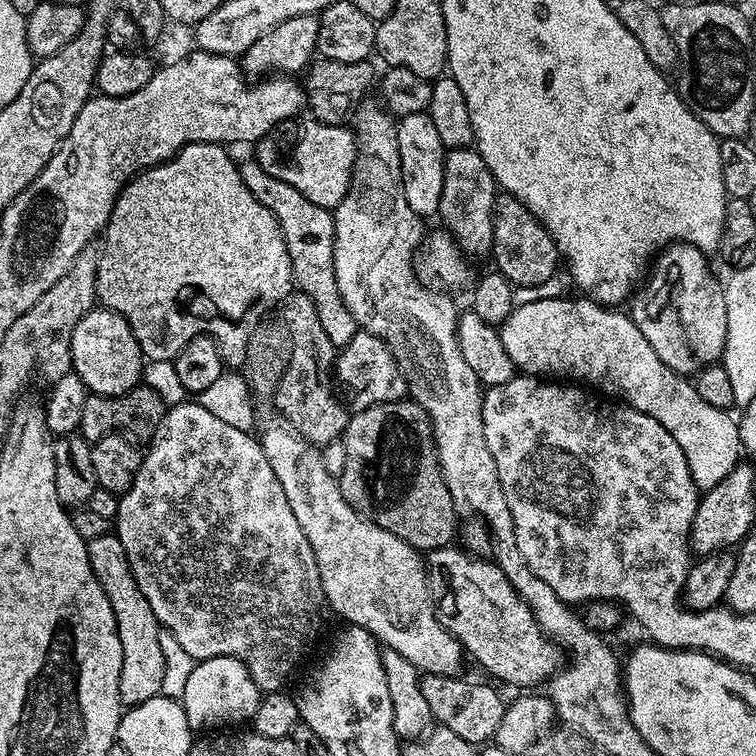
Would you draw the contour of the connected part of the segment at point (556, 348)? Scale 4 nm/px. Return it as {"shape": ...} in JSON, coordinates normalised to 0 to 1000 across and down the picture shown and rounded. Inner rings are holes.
{"shape":[[[782,394],[771,396],[684,401],[675,421],[659,434],[669,468],[675,468],[689,493],[766,505],[800,525],[832,534],[849,548],[860,548],[902,590],[922,647],[950,643],[981,608],[976,560],[967,550],[970,546],[929,532],[919,507],[886,489],[865,468],[860,452],[849,447],[849,437],[844,437],[829,411],[790,402]]]}

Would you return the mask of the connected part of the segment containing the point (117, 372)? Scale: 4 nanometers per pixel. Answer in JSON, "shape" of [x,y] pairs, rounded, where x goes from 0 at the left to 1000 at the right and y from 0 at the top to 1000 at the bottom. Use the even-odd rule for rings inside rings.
{"shape":[[[128,405],[98,434],[94,452],[95,491],[108,500],[118,520],[130,524],[160,524],[187,507],[193,478],[167,421],[144,407]]]}

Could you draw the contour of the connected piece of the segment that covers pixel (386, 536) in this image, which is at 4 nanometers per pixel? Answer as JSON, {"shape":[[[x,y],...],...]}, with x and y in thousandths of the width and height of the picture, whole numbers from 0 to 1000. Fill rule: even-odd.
{"shape":[[[380,560],[354,561],[349,573],[341,577],[344,590],[352,603],[358,604],[362,627],[374,648],[381,651],[386,663],[390,685],[402,697],[405,712],[415,730],[415,738],[423,746],[425,770],[431,779],[431,799],[451,815],[455,823],[474,823],[475,829],[491,836],[508,857],[521,860],[537,870],[549,884],[561,892],[585,892],[608,894],[616,864],[607,848],[582,825],[577,813],[577,802],[563,755],[563,741],[552,726],[545,725],[526,706],[505,701],[489,690],[476,677],[458,664],[450,647],[450,636],[431,622],[429,599],[403,577],[397,577]]]}

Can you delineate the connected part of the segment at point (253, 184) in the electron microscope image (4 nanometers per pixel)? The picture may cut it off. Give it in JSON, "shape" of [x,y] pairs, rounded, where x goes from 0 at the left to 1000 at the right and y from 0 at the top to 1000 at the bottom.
{"shape":[[[328,209],[328,213],[321,213],[317,217],[317,229],[320,241],[325,241],[325,246],[331,246],[331,257],[336,257],[336,262],[341,262],[341,267],[347,267],[347,272],[352,272],[352,278],[357,278],[357,283],[362,283],[362,288],[373,304],[378,331],[384,336],[386,369],[390,380],[406,389],[415,399],[415,405],[421,410],[422,425],[426,426],[426,433],[430,434],[439,456],[446,463],[456,460],[463,452],[463,447],[468,447],[468,442],[474,438],[474,430],[468,415],[463,415],[463,410],[458,410],[452,389],[447,386],[447,373],[442,360],[444,304],[439,292],[440,282],[426,272],[415,272],[415,267],[410,267],[410,262],[405,262],[405,257],[399,257],[394,251],[389,251],[389,246],[362,235],[362,230],[357,230],[345,217],[340,217],[337,210]]]}

